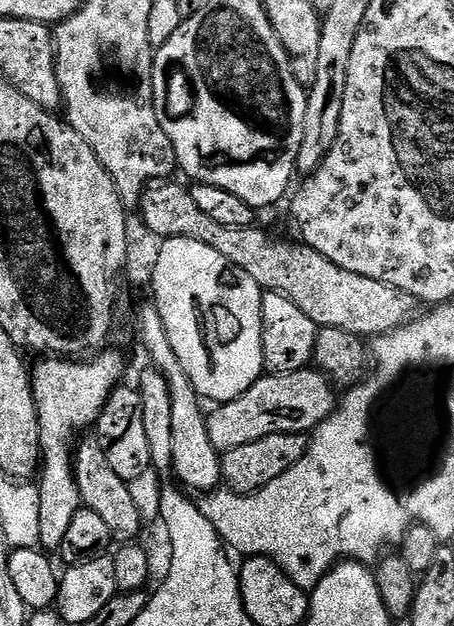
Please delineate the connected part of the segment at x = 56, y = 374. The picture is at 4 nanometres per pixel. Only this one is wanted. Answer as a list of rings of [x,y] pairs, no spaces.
[[[103,349],[85,361],[75,361],[70,357],[46,357],[38,361],[42,363],[35,367],[33,364],[32,367],[34,408],[38,410],[38,432],[42,444],[42,480],[37,480],[36,483],[40,493],[37,542],[46,553],[54,553],[61,548],[64,536],[68,533],[68,525],[81,506],[72,468],[74,434],[97,424],[106,398],[123,382],[122,374],[126,371],[126,363],[120,352],[110,350]]]

